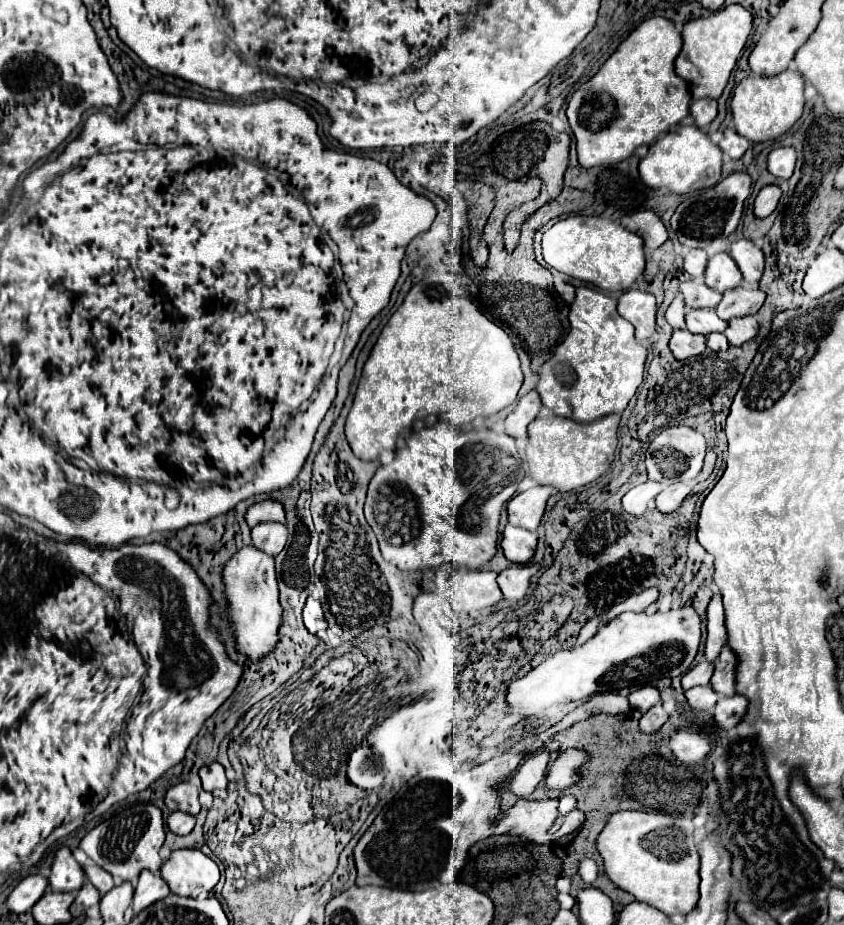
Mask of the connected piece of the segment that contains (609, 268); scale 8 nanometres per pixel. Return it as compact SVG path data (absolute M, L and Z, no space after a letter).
M573 215L557 221L543 235L543 257L557 271L587 281L603 291L625 291L645 271L643 243L637 233L603 217Z

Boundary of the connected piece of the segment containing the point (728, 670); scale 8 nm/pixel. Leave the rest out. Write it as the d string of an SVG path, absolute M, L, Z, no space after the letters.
M723 647L719 657L715 659L715 673L711 677L711 685L717 693L721 695L735 695L735 671L737 671L737 665L739 665L739 659L737 655L733 653L731 647Z

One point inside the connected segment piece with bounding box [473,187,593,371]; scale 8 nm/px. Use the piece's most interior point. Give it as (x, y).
(522, 292)

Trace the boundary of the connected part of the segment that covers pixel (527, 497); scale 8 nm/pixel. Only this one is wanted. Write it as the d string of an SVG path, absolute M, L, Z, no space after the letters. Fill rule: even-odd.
M537 485L533 489L527 489L519 495L515 495L507 503L509 523L535 531L541 523L541 517L545 513L545 505L547 505L547 499L551 497L551 491L553 491L553 487Z

